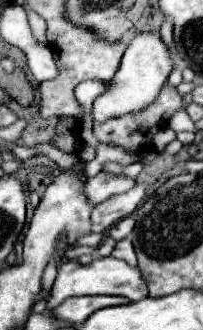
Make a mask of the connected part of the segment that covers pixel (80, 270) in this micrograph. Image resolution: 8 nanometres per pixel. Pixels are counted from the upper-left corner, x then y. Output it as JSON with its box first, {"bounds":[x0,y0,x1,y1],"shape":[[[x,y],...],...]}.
{"bounds":[46,257,148,311],"shape":[[[102,257],[102,259],[94,259],[90,265],[82,265],[72,259],[72,261],[64,261],[62,265],[58,265],[58,275],[52,285],[52,293],[46,301],[46,309],[52,311],[64,299],[76,297],[76,295],[122,295],[122,297],[128,297],[130,301],[140,301],[148,295],[148,289],[146,289],[146,281],[142,273],[138,269],[132,269],[120,259]]]}

